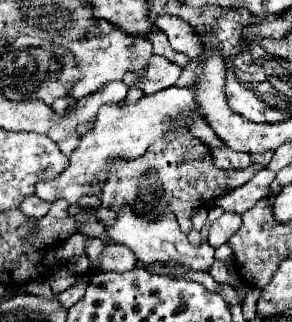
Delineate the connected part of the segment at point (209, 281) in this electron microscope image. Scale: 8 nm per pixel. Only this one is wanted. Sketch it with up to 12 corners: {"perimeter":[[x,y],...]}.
{"perimeter":[[184,271],[183,278],[202,283],[213,293],[219,284],[208,272]]}

